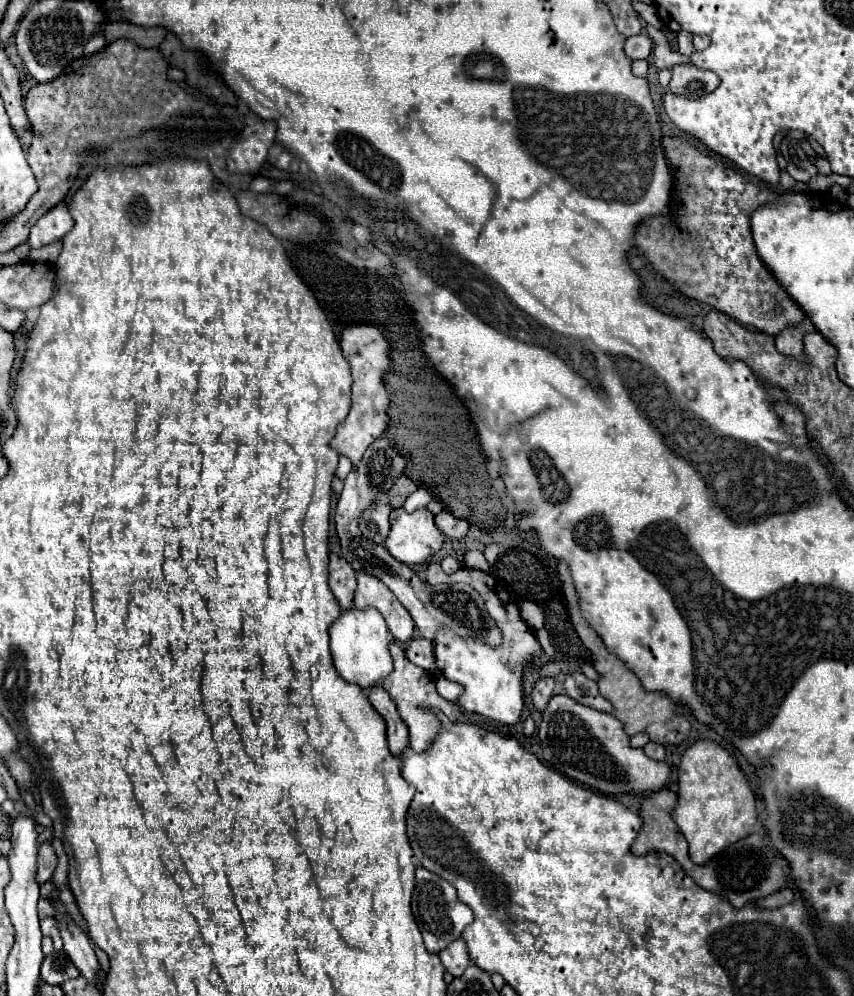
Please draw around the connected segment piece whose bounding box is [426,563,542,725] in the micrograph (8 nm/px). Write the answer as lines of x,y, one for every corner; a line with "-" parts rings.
432,563
428,567
426,579
432,585
444,583
444,581
464,581
482,595
488,613
492,613
492,619
498,623
498,627
502,631
502,637
504,637
502,645
488,647
474,639
456,637
447,627
440,627
440,633
434,639
436,665
444,673
446,679
464,685
464,695
458,701
462,709
484,715
502,725
516,725
520,721
520,715
524,709
524,689
522,689
524,667
542,657
542,647
540,647
534,631
528,629
528,623
520,617
516,601
508,595
508,591
492,575
488,575
484,571
476,571
476,569
460,569
452,575
446,575
442,571
440,563

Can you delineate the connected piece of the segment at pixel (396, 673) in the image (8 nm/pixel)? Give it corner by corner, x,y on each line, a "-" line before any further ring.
398,643
390,645
390,655
394,659
394,671
392,671
390,677
384,679
382,687
390,693
390,697
394,699
394,703
396,703
396,707
400,711
400,717
408,725
410,747
414,751
422,753
422,751
428,749
428,745
432,743
432,739
436,739
436,735
440,731
440,719
436,717
434,709
446,713
452,721
458,721
460,707
456,703
450,703
450,701
446,701
444,697
438,695
438,691
436,691
436,679
432,677
432,673
428,673
426,669
420,669
420,667
412,665
412,661
408,661
404,649

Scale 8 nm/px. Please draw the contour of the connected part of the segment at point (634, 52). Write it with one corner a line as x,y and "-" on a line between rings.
640,33
634,37
628,37
626,45
624,45
624,53
634,61
634,59
648,59
648,55
652,53
652,41
648,35

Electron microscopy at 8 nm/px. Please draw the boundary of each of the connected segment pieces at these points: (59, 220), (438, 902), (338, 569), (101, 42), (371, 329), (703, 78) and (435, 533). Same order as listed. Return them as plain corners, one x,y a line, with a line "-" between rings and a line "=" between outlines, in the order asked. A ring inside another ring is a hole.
58,203
54,209
50,209
50,213
40,217
36,221
36,225
30,229
28,245
32,249
38,249
42,245
60,241
72,229
72,225
74,223
72,223
72,217
68,213
68,207
64,203
=
424,867
416,869
416,885
414,885
414,893
412,893
412,913
420,927
420,933
424,937
424,945
430,953
438,953
444,947
448,947
452,941
462,937
464,927
474,921
472,909
468,909
456,897
456,889
452,889
452,885
448,881
444,881
442,877
438,877
436,873
432,873
=
330,555
330,589
336,595
336,599
344,611
354,607
352,597
356,591
356,573
338,555
=
96,33
96,35
94,35
94,37
88,41
88,45
84,47
84,55
92,55
92,53
100,51
104,45
106,45
104,35
102,35
102,33
=
346,325
340,339
342,351
346,345
346,361
352,367
352,407
342,425
338,425
336,437
332,439
332,447
350,457
352,463
358,463
366,451
366,447
380,437
388,427
388,393
384,389
384,373
388,373
388,365
392,365
392,357
388,357
388,339
374,325
=
692,63
686,65
676,65
672,69
672,81
670,81
670,91
674,95
686,97
686,99
700,99
708,93
712,93
718,87
720,79
712,71
702,71
=
394,509
390,523
392,529
386,537
386,547
398,561
408,565
424,563
430,555
442,549
444,537
428,509
420,509
416,513

